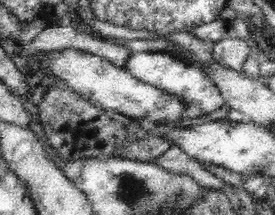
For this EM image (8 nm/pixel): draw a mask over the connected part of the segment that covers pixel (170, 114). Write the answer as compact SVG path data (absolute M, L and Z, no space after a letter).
M76 48L31 53L31 56L36 59L44 75L68 85L72 91L80 93L80 96L109 110L112 114L135 118L140 122L144 118L147 118L148 122L179 122L184 118L186 102L180 100L180 97L172 96L162 89L142 82L125 68L117 67L104 57Z

